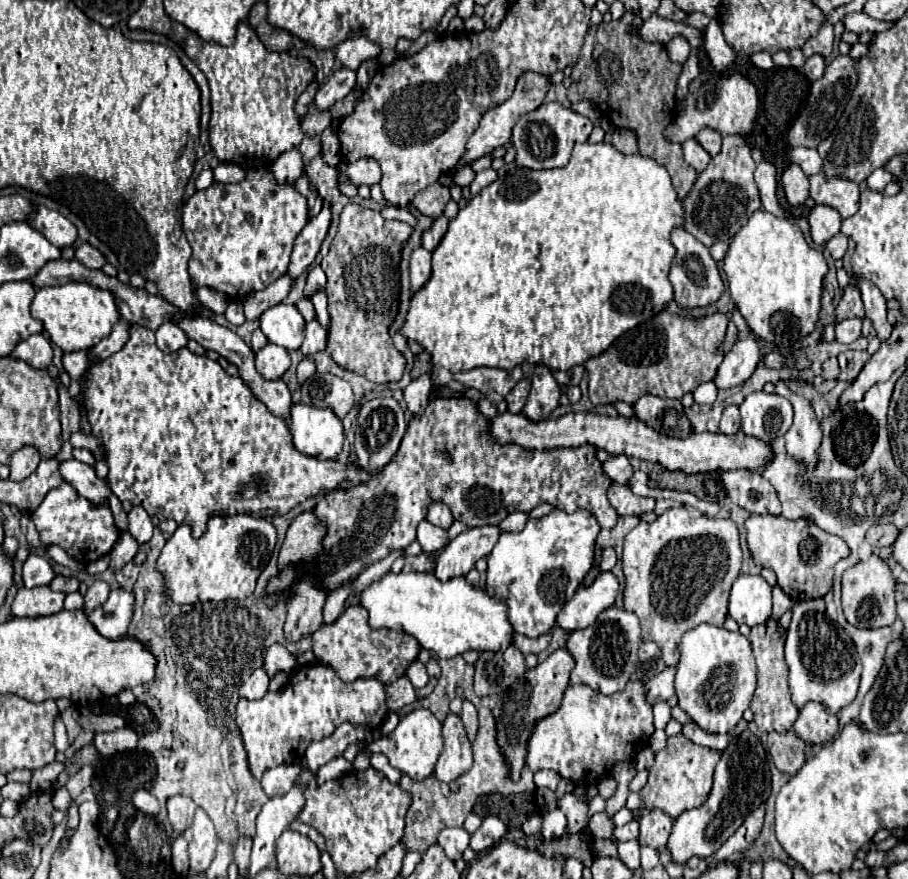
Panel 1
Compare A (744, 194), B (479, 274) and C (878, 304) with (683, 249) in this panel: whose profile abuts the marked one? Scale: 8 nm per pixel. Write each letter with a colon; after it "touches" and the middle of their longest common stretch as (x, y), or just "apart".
A: touches (695, 237)
B: touches (672, 259)
C: apart

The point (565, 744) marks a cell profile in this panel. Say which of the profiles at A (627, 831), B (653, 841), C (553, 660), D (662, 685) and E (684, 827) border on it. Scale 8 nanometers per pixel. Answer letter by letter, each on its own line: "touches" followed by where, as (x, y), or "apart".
A: apart
B: apart
C: touches (541, 718)
D: touches (645, 695)
E: apart

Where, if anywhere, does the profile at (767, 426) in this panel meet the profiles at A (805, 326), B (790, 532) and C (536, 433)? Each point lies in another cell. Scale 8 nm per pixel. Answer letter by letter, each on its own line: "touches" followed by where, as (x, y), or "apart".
A: apart
B: apart
C: touches (755, 438)

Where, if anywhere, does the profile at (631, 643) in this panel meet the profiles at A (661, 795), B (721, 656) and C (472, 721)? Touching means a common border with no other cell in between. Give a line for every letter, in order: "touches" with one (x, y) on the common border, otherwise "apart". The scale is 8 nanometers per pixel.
A: apart
B: apart
C: apart

